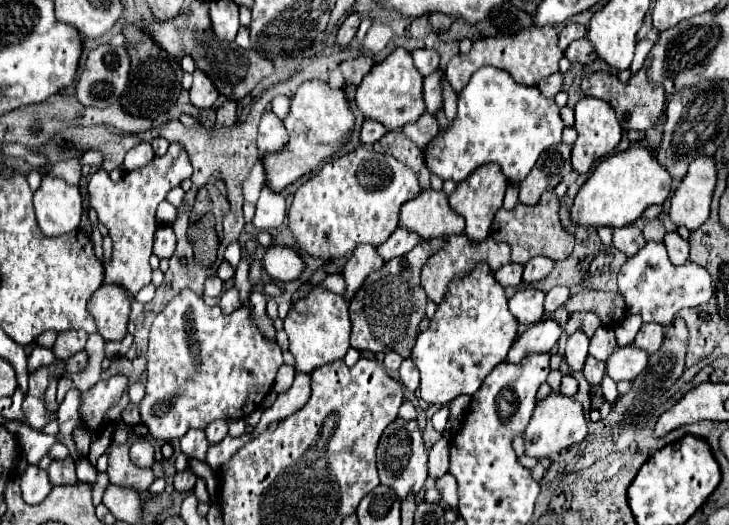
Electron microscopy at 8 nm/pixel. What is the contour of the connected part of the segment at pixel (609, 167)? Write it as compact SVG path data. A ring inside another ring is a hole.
M634 146L604 158L576 194L572 218L584 226L626 226L642 216L648 206L664 204L670 194L670 174L646 146Z

